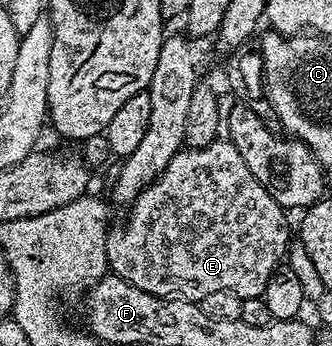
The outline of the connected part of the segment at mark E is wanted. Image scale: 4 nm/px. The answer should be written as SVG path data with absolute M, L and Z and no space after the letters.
M217 140L205 148L197 148L196 150L190 148L178 150L173 156L173 160L169 160L165 172L158 174L151 185L145 187L136 196L134 202L130 203L129 210L131 210L131 215L127 218L127 227L124 230L112 229L107 235L107 265L110 273L116 274L119 278L126 278L137 288L141 288L158 298L180 298L186 302L199 303L202 298L211 295L212 292L225 292L226 290L242 299L256 297L256 287L255 290L251 287L255 278L265 280L269 277L284 261L288 252L288 215L283 207L277 204L277 200L273 200L273 196L269 196L269 192L265 192L265 188L257 180L257 176L253 176L253 172L249 172L249 164L245 164L245 160L241 160L241 152L237 152L237 148L229 140Z

